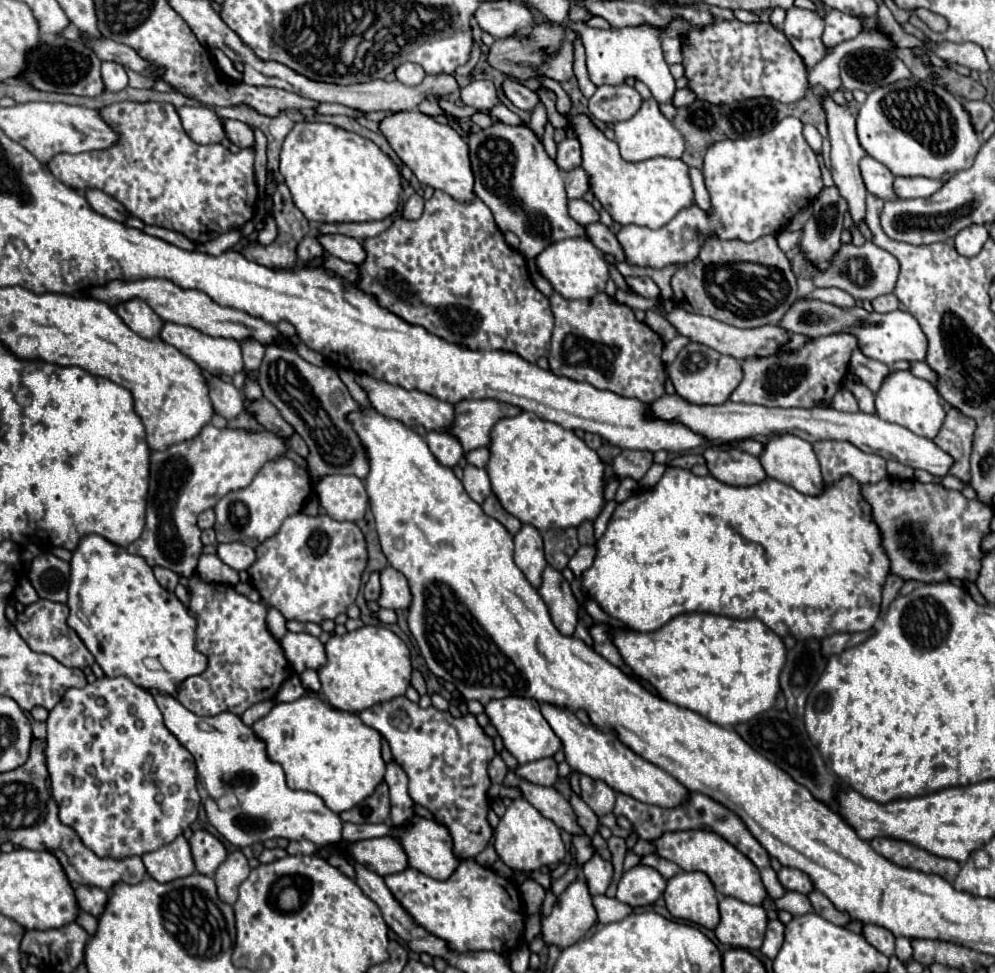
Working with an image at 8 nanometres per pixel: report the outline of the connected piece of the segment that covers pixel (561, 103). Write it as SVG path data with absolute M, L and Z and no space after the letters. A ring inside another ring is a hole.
M539 78L539 82L541 82L543 86L547 86L547 88L551 88L551 90L557 94L555 108L557 108L557 112L559 112L561 116L565 116L565 118L567 118L567 136L573 136L573 128L571 128L571 124L569 124L571 98L567 96L567 92L561 88L561 84L559 84L559 82L555 82L555 80L551 80L551 78Z

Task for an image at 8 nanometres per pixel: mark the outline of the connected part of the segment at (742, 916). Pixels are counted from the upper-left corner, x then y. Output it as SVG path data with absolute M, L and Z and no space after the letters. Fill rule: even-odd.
M723 898L719 904L721 922L715 936L721 944L745 950L759 950L765 938L767 912L763 906L751 906L737 898Z

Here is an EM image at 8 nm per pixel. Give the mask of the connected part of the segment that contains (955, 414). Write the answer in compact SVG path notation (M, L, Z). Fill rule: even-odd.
M949 408L945 424L937 438L933 440L939 448L949 452L955 458L955 464L951 468L951 476L957 476L965 482L971 480L969 474L969 454L971 454L971 442L973 442L975 422L967 416L963 416L959 410Z

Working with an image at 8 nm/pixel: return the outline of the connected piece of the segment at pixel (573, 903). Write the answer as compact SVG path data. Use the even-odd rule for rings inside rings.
M579 876L571 882L553 906L553 912L543 918L541 932L545 944L557 944L561 948L575 944L597 922L597 910L589 892L587 880Z

